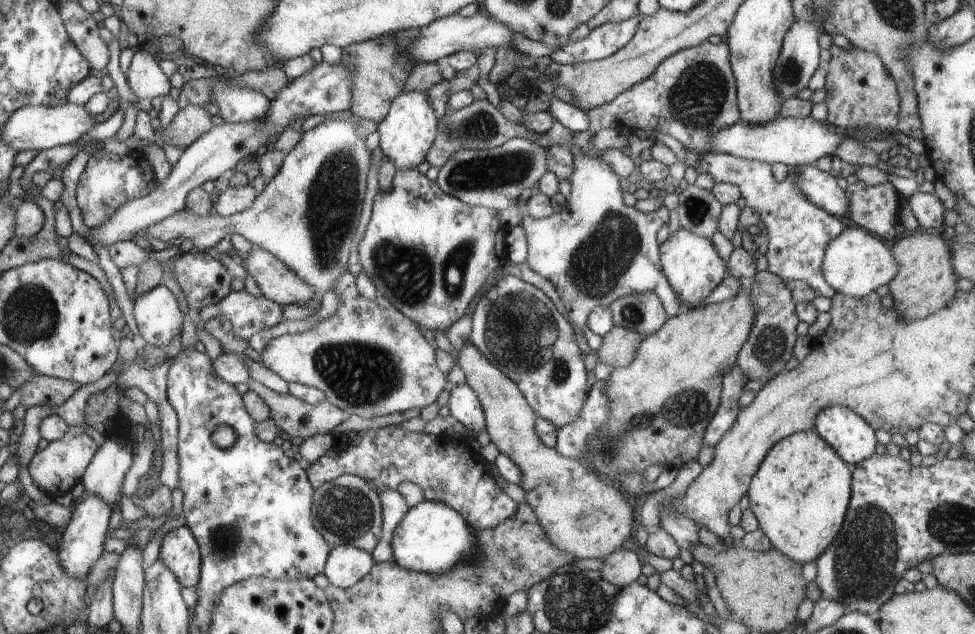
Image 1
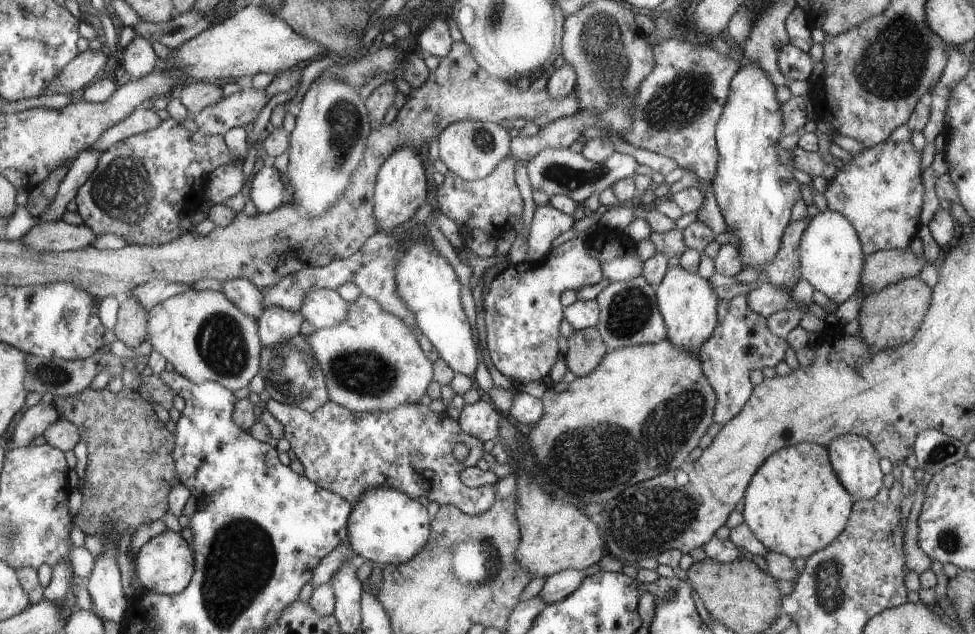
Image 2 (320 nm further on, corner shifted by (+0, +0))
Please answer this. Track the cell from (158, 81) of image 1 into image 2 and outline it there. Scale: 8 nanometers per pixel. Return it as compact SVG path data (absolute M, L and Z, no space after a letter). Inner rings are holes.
M136 35L122 51L120 63L124 65L131 80L148 76L156 68L158 57L147 38Z

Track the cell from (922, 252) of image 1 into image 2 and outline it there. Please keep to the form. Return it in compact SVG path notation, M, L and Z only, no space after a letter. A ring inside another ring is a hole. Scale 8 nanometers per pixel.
M918 276L903 278L898 283L886 286L880 292L865 295L857 316L858 336L876 351L895 349L910 342L916 336L926 311L930 306L932 289L920 281Z

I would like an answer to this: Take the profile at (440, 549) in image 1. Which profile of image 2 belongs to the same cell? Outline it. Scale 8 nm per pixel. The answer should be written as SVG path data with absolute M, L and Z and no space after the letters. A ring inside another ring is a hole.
M380 487L370 489L352 505L348 520L347 540L353 552L366 562L380 565L399 565L413 559L429 540L430 518L426 507L418 504L418 499L395 488Z

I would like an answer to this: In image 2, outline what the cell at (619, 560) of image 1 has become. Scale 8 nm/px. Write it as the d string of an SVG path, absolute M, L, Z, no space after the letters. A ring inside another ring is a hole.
M566 569L556 575L550 575L546 577L544 585L537 596L546 605L557 603L572 594L579 587L584 577L582 571L574 569Z

